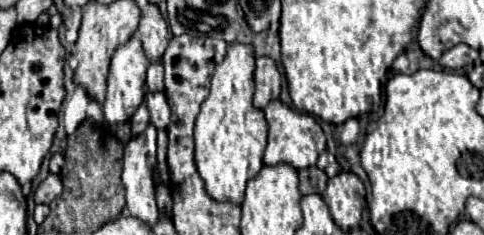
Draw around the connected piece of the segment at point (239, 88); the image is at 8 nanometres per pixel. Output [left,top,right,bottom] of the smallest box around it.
[195,44,267,206]

